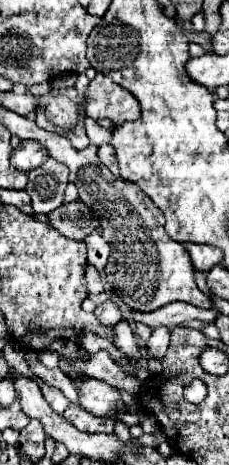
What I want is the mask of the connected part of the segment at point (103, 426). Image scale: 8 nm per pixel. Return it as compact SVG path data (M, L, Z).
M70 403L70 407L64 411L64 417L78 429L84 433L106 433L112 435L114 433L114 419L106 419L106 417L94 417L88 411L82 411L82 407Z

